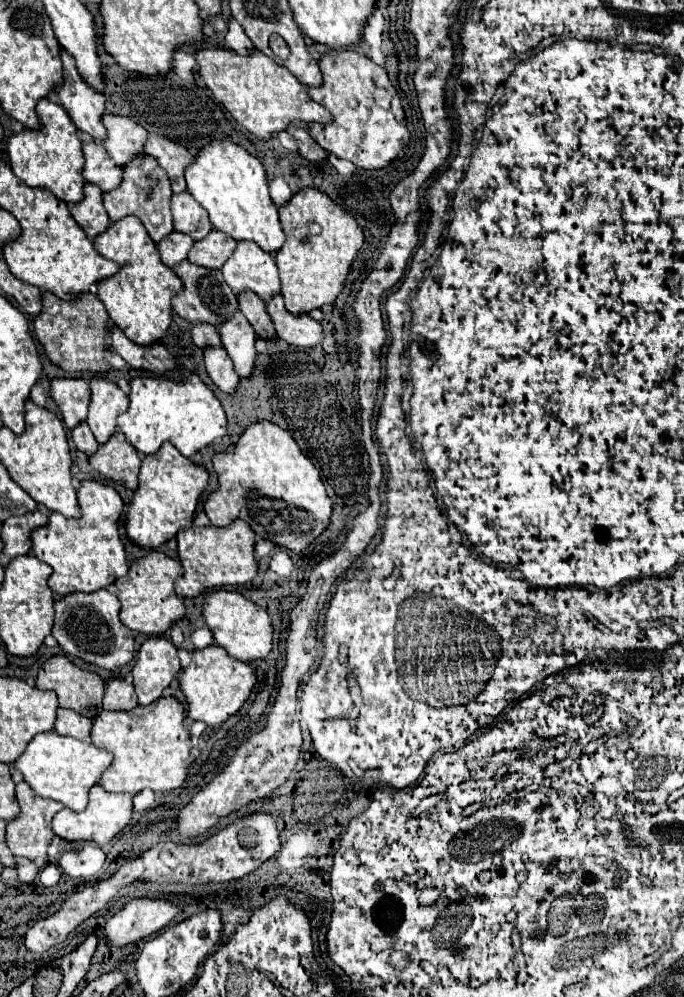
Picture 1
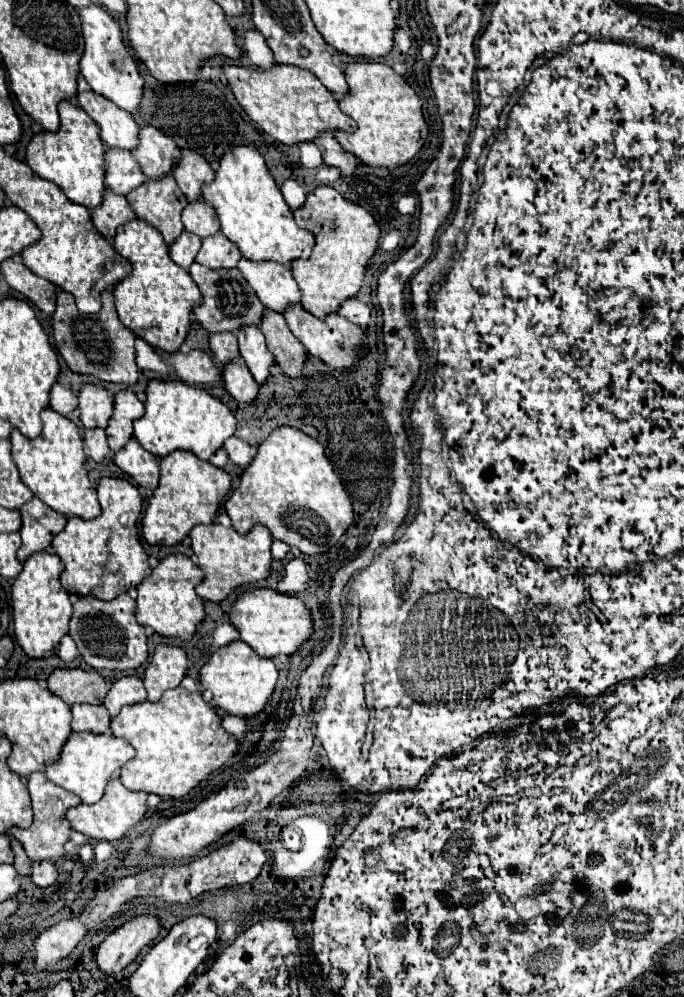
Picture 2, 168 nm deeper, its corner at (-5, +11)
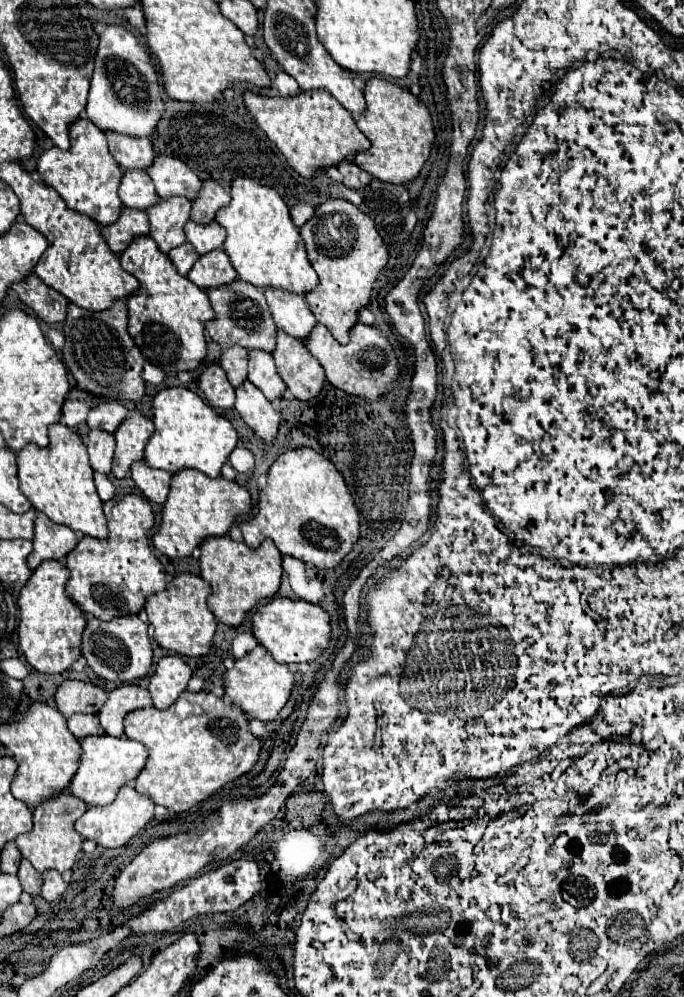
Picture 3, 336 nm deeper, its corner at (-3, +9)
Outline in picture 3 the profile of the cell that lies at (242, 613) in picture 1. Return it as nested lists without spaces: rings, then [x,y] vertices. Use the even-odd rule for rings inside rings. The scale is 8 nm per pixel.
[[[274,597],[266,605],[262,605],[252,617],[252,633],[262,647],[270,651],[270,655],[278,663],[306,663],[314,661],[330,641],[330,619],[328,613],[314,603],[294,601],[284,597]]]

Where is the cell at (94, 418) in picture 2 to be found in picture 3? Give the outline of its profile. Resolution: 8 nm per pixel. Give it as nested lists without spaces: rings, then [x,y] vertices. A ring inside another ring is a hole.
[[[102,401],[90,409],[86,423],[90,429],[102,429],[114,433],[116,427],[122,423],[122,419],[126,419],[126,413],[128,413],[126,405],[118,401]]]

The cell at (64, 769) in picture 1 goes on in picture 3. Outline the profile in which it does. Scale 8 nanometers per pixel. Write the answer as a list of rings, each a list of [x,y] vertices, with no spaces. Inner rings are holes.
[[[100,735],[100,737],[86,737],[80,741],[82,753],[78,759],[78,771],[74,773],[68,791],[82,799],[88,805],[108,805],[114,801],[118,789],[134,781],[142,767],[146,765],[146,747],[138,741],[130,741],[124,737],[110,737],[110,735]]]

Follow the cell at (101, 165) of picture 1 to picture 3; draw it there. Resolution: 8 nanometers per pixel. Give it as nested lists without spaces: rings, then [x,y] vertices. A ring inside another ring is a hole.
[[[128,169],[122,175],[122,183],[118,187],[118,195],[124,205],[134,209],[146,209],[158,201],[158,193],[154,191],[154,183],[144,169]]]

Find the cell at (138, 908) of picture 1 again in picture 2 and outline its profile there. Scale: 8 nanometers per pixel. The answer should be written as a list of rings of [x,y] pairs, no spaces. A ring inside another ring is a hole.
[[[138,915],[116,929],[96,951],[96,965],[104,975],[116,975],[136,961],[140,951],[160,933],[160,921],[152,915]]]

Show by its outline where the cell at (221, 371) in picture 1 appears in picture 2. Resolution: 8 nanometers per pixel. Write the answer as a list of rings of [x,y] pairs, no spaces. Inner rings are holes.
[[[236,359],[228,363],[228,367],[224,367],[224,383],[226,391],[242,405],[250,405],[258,397],[260,385],[250,375],[248,367],[244,365],[244,359]]]

